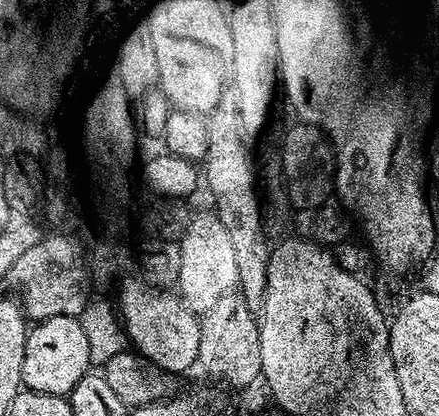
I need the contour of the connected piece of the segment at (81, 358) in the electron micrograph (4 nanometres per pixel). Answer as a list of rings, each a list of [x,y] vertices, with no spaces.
[[[72,315],[35,322],[26,332],[22,361],[22,387],[45,395],[69,396],[70,391],[91,370],[88,340],[79,320]]]

